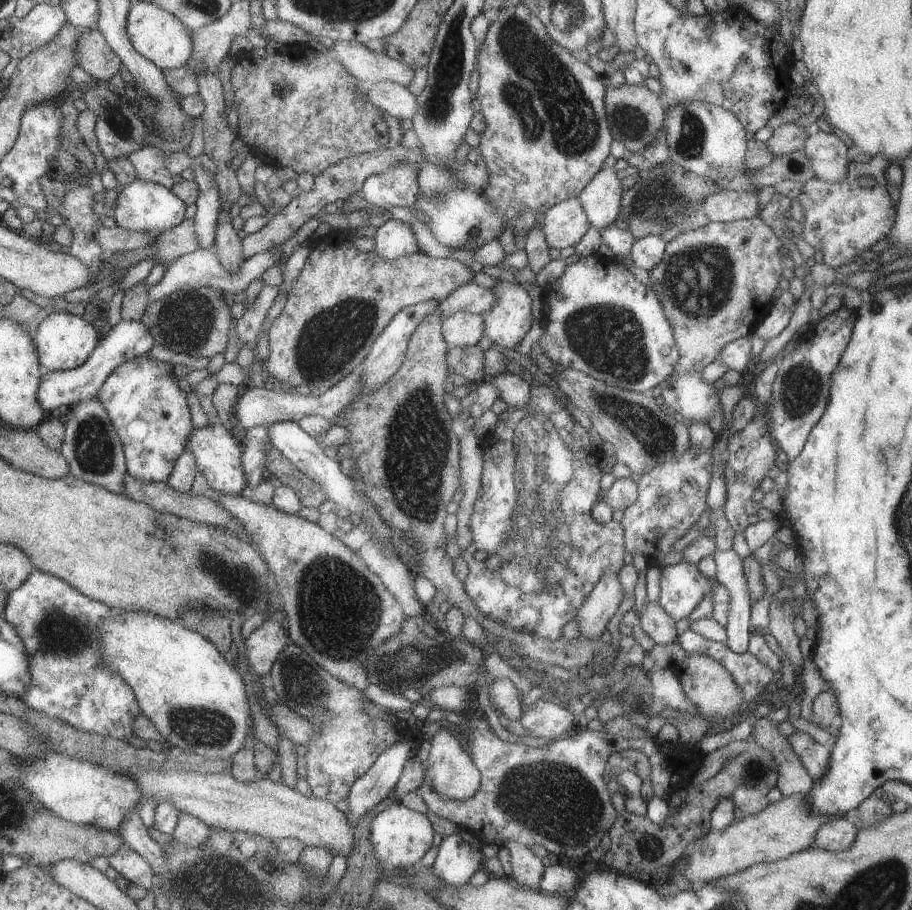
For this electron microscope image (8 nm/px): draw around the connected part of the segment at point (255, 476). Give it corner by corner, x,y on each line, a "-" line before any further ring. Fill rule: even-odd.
267,426
248,429
243,443
245,448
241,456
241,465
245,472
245,486
250,491
264,481
262,472
266,471
266,453
272,447
267,438

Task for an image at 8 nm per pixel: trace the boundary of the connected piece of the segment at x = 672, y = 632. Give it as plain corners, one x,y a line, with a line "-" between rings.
650,600
642,606
642,609
638,612
635,611
635,607
632,608
634,612
637,614
637,623
644,629
644,632
652,638
655,643
667,645
670,644
676,637
679,637
678,632
676,632
676,621
660,606
660,603
655,603

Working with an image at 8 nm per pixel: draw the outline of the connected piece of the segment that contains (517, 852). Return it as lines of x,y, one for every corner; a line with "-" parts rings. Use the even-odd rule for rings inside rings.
507,842
505,845
510,854
511,874
509,879
514,880
520,887
538,889
545,867
541,858
534,855
531,849
519,842

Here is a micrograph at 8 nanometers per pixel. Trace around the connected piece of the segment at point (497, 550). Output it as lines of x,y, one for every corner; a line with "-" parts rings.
530,385
529,401
522,408
508,407
506,411
497,416
497,423
492,427
494,440
490,446
486,446
486,462
483,462
483,475
478,498
474,501
474,512
470,517
471,543
461,552
462,558
468,563
470,572
466,579
463,579
463,589
472,599
472,602
479,608
479,611
489,619
511,626
515,631
536,635
538,638
556,641
563,636
563,628
572,619
577,617
580,607
588,598
588,595
595,589
595,584
603,577
603,574
613,572
618,574
624,564
625,538
621,524
598,523
592,517
592,507
604,500
605,493
600,487
600,479
605,474
600,467
601,447
588,435
586,430
568,410
566,404
570,400
557,396
549,386

